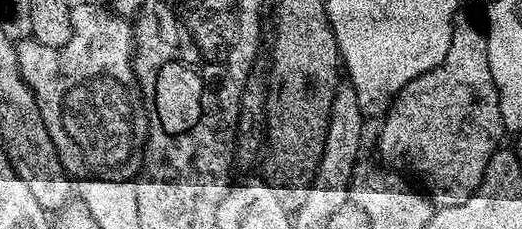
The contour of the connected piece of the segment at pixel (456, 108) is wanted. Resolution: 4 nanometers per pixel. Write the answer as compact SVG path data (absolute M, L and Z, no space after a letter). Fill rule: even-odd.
M463 20L457 21L442 64L402 87L381 122L384 122L380 126L381 156L396 166L409 166L424 181L423 189L437 207L457 206L470 200L472 193L482 184L490 160L501 149L500 137L506 134L498 88L494 76L490 76L490 56L486 52L484 37L475 38Z

